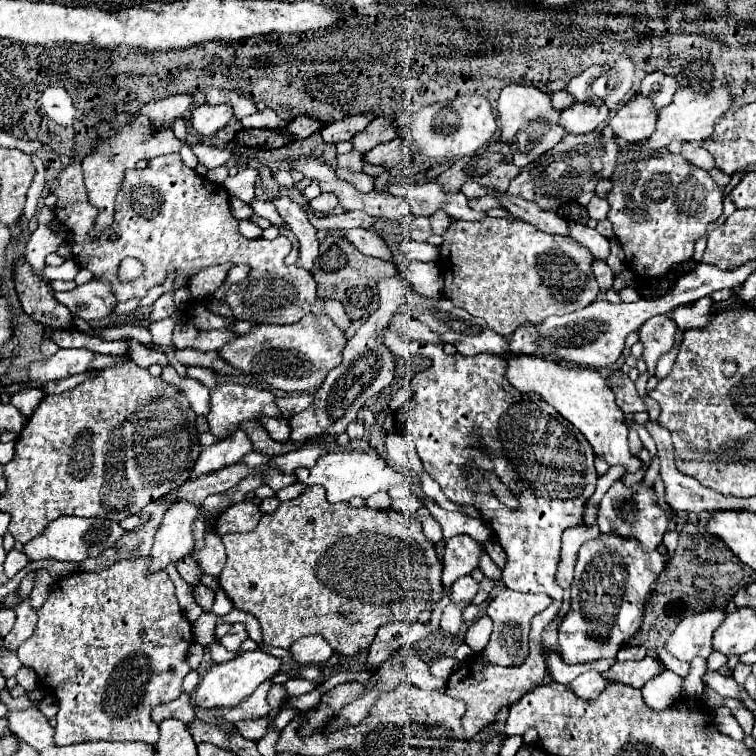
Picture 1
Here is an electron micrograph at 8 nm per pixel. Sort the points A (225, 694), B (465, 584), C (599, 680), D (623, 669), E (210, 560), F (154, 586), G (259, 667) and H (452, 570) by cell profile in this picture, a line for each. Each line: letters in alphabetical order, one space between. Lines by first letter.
A G
B
C
D
E
F
H

